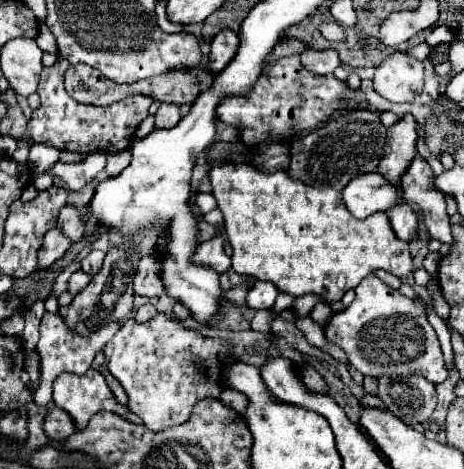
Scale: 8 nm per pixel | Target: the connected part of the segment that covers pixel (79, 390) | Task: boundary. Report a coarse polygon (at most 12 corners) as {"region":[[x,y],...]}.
{"region":[[59,374],[53,402],[71,414],[77,430],[103,410],[141,424],[115,400],[105,376]]}

